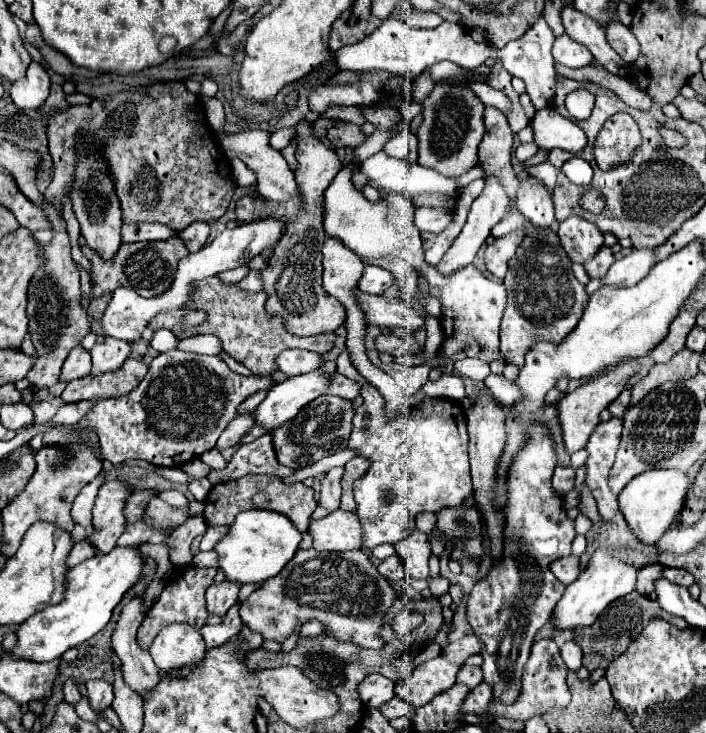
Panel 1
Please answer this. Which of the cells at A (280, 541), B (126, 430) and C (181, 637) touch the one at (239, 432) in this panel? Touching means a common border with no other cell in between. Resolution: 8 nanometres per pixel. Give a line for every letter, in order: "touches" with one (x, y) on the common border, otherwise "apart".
A: apart
B: touches (224, 429)
C: apart

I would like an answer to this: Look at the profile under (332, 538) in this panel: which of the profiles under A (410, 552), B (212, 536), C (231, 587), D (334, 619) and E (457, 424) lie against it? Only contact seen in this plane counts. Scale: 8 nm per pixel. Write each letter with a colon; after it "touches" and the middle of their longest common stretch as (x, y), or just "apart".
A: apart
B: apart
C: apart
D: touches (336, 551)
E: touches (362, 527)

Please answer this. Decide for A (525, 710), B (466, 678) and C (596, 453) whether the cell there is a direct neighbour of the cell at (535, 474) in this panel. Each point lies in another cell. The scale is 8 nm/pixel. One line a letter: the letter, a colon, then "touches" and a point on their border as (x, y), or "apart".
A: touches (521, 680)
B: touches (482, 674)
C: apart

